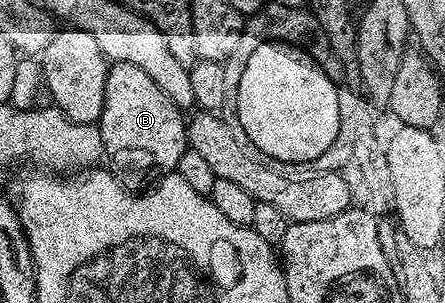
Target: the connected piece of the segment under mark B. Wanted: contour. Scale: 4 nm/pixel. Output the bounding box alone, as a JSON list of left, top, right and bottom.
[97,61,189,183]

